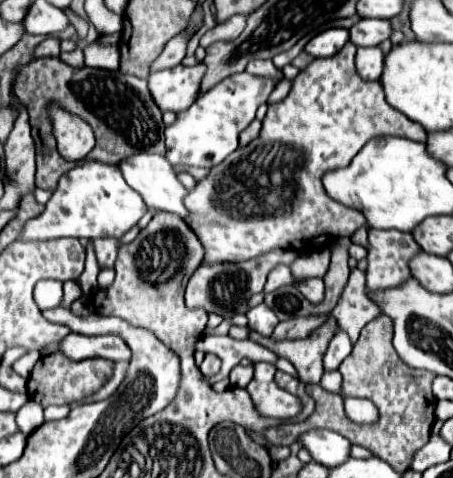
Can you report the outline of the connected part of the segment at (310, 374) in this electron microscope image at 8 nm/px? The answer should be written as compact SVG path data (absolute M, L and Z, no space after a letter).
M327 316L327 320L321 324L321 328L313 330L313 334L309 334L309 338L273 342L271 338L265 338L253 330L251 330L249 338L263 344L269 350L273 350L277 356L287 358L297 368L301 382L317 384L323 374L323 366L321 366L323 354L331 342L331 338L335 336L337 328L339 328L337 320L333 316Z

